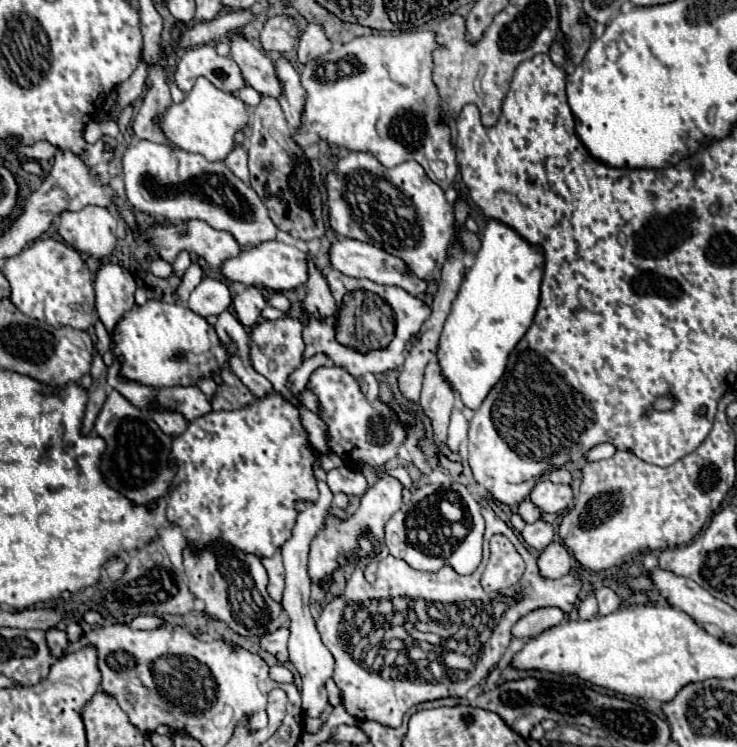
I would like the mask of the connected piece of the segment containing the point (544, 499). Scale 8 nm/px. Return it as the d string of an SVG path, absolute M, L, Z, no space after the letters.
M539 481L531 491L531 501L543 513L563 513L573 499L571 485L555 485L551 481Z

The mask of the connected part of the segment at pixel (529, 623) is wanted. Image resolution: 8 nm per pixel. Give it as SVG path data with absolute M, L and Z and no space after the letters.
M555 607L535 609L515 623L513 635L519 639L531 639L531 637L537 637L539 633L559 625L563 619L565 619L565 613L561 609L555 609Z

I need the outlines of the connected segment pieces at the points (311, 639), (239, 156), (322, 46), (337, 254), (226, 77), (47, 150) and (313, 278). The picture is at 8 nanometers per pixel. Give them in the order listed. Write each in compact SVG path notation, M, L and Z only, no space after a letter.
M317 481L317 489L319 489L319 497L317 501L295 501L295 511L297 511L297 521L293 525L291 537L287 539L287 543L283 545L283 563L285 563L285 593L283 593L283 609L289 613L291 619L291 627L289 627L289 661L295 665L295 669L301 675L301 697L303 697L303 713L307 717L319 717L325 707L327 707L327 689L325 683L327 679L333 675L333 667L335 667L335 659L331 655L331 651L323 645L319 631L315 627L315 621L309 613L309 587L311 587L311 579L307 573L307 557L309 557L309 545L313 541L313 537L319 533L319 529L325 523L325 517L329 513L331 501L333 501L333 493L327 487L325 481Z
M237 133L235 135L235 149L225 159L225 165L233 171L235 177L239 177L241 181L247 183L249 181L249 169L247 169L247 153L245 153L243 141L245 141L245 133Z
M309 23L299 37L299 45L297 45L299 61L309 63L329 51L331 51L331 41L327 39L323 27L317 23Z
M337 239L331 245L329 259L331 259L331 267L339 269L343 275L349 275L349 277L365 277L365 279L371 279L371 281L381 283L381 285L397 285L415 297L419 297L427 291L427 283L421 281L415 273L411 273L409 267L399 257L395 257L379 247L373 247L369 243L363 243L363 241Z
M199 45L183 51L175 69L175 83L189 93L197 77L209 79L217 89L233 93L247 87L239 65L231 57L217 55L213 45Z
M15 139L15 149L29 159L37 159L37 161L49 161L55 155L55 145L47 143L47 141L37 141L33 147L25 147L19 143L19 139Z
M309 257L309 281L307 281L307 293L305 293L303 305L319 321L329 315L335 315L335 311L337 311L329 285L327 285L323 273L315 267L313 257Z

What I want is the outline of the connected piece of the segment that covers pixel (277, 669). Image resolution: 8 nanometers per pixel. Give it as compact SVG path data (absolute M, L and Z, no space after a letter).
M273 665L269 673L271 673L271 679L277 683L293 683L293 673L285 665Z

